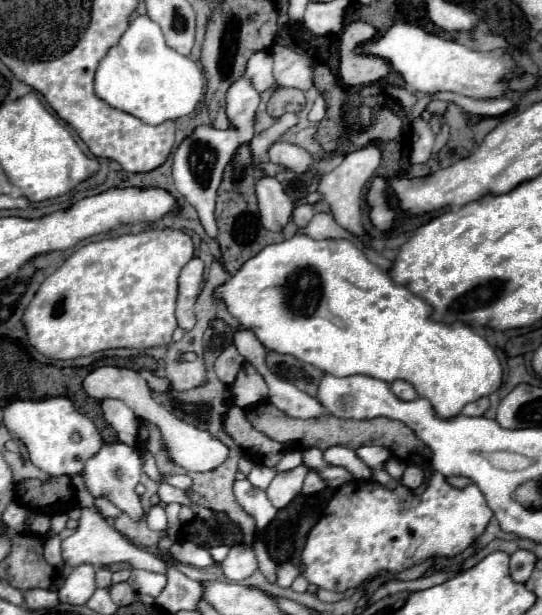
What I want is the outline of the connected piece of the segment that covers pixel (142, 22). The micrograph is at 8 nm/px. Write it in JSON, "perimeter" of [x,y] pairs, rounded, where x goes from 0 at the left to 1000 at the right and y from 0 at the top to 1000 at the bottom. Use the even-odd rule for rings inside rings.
{"perimeter":[[[275,26],[242,33],[223,65],[201,78],[175,117],[175,153],[186,163],[279,205],[352,185],[367,169],[375,146],[375,114],[352,94],[312,78],[293,39],[275,33]]]}

